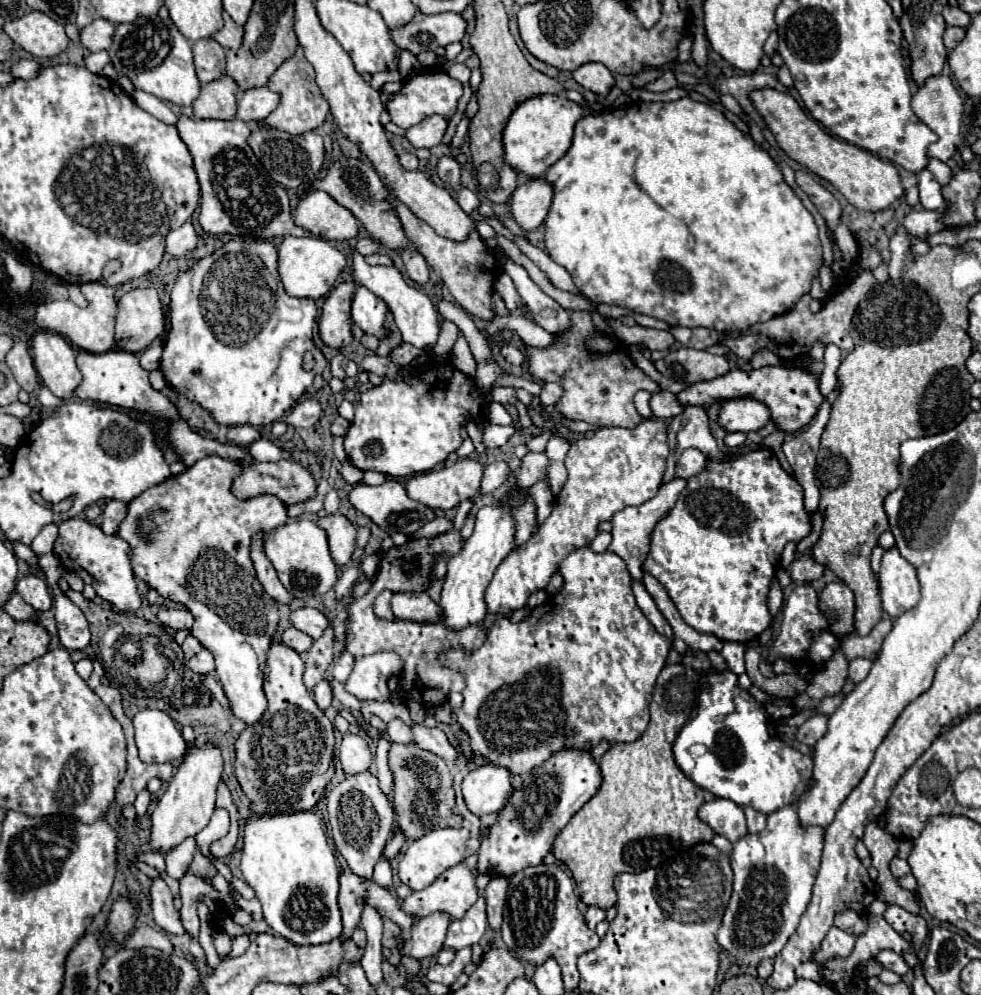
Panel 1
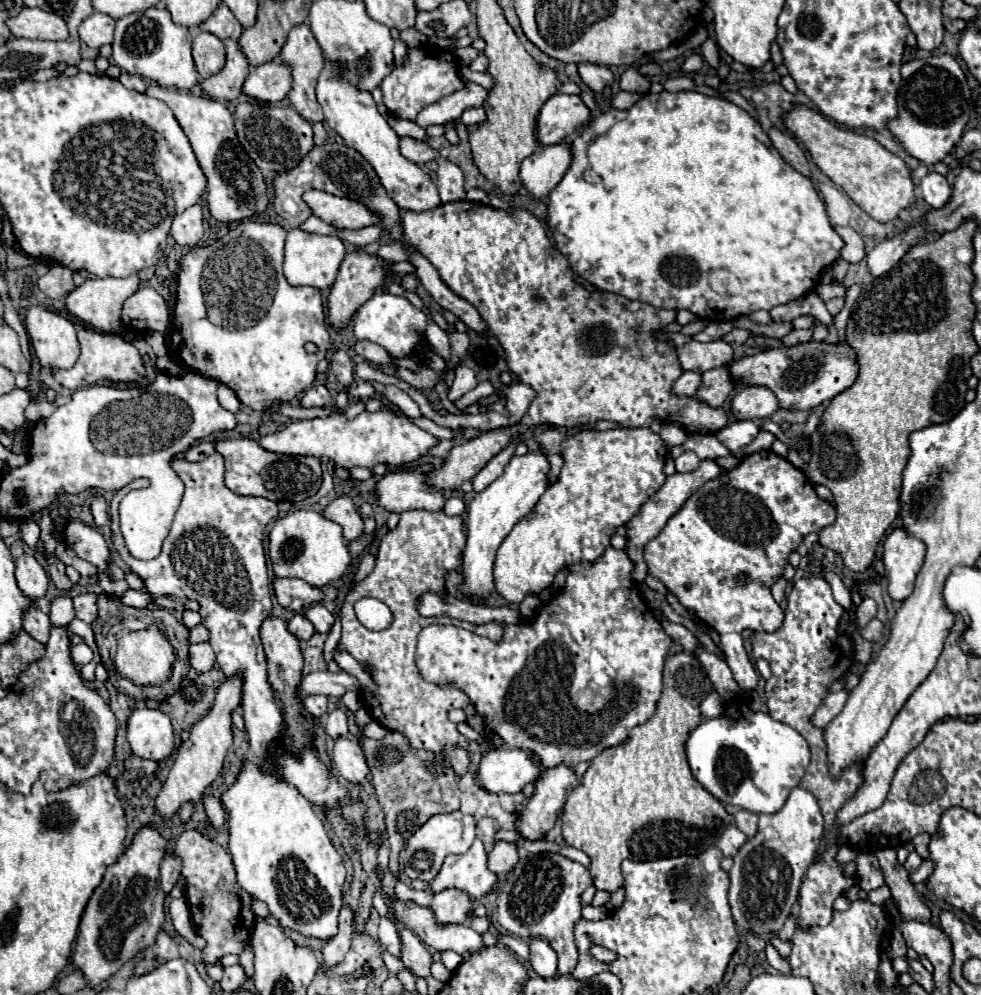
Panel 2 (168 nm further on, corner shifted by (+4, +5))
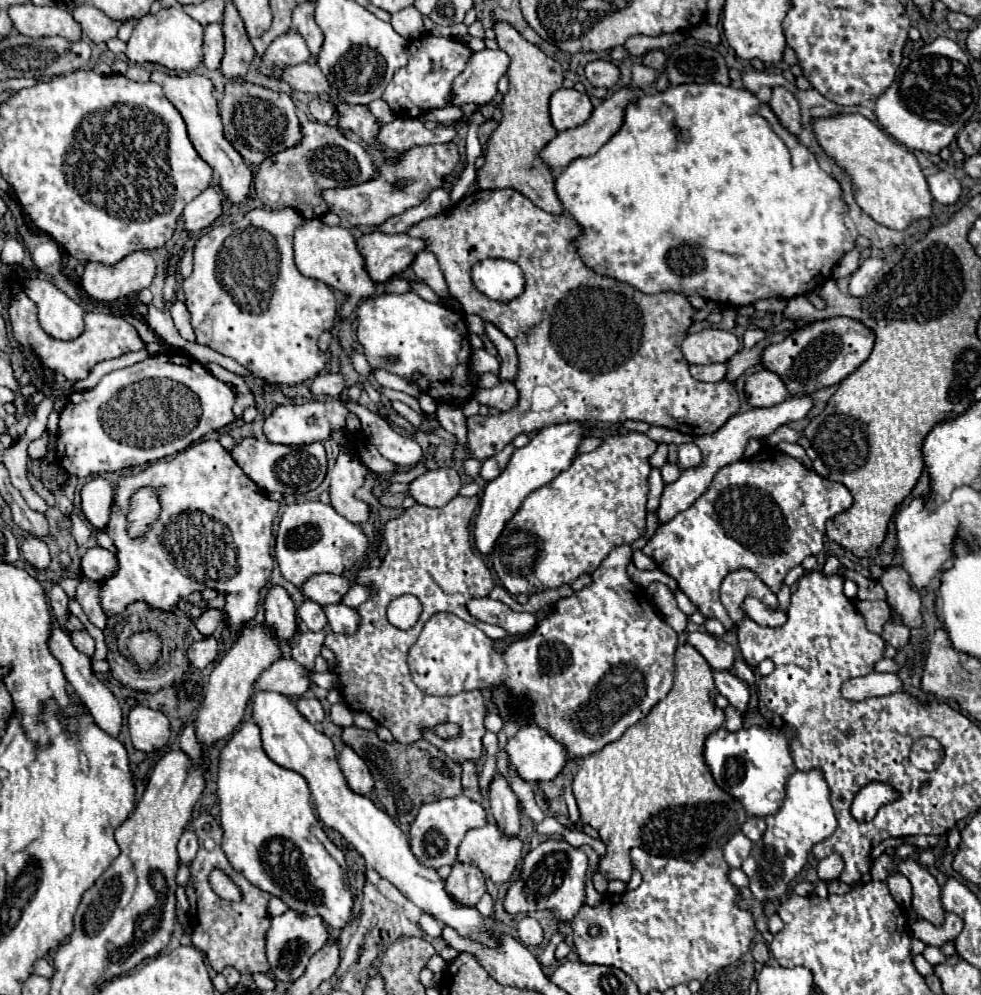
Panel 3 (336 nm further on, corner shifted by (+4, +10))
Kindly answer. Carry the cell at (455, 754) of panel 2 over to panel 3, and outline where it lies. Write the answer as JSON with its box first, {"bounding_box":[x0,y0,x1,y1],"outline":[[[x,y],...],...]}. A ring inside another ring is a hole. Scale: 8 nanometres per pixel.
{"bounding_box":[461,761,479,791],"outline":[[[467,761],[467,763],[461,763],[461,781],[463,781],[463,787],[469,787],[473,791],[479,791],[479,785],[477,785],[477,769],[475,769],[475,763]]]}

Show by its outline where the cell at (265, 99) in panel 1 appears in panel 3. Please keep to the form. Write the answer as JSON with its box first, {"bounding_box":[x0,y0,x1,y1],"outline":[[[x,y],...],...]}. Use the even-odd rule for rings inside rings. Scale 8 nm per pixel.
{"bounding_box":[257,31,309,79],"outline":[[[287,31],[285,35],[277,37],[265,51],[265,55],[259,59],[257,71],[265,77],[273,77],[273,79],[281,79],[281,71],[277,69],[287,69],[291,65],[297,63],[305,63],[309,61],[309,49],[303,41],[301,35],[297,35],[295,31]]]}

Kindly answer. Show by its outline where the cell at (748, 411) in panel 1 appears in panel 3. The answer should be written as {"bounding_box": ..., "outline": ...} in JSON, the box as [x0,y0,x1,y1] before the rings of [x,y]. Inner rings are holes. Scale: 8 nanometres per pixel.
{"bounding_box":[745,371,789,407],"outline":[[[757,371],[745,383],[747,403],[751,407],[773,407],[789,397],[783,381],[773,371]]]}

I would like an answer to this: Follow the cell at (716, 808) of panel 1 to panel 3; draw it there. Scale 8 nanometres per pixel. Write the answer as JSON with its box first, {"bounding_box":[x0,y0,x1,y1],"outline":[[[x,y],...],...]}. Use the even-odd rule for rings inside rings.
{"bounding_box":[723,831,751,867],"outline":[[[741,831],[735,833],[723,847],[723,853],[725,853],[725,861],[731,865],[731,867],[741,867],[743,859],[747,859],[749,851],[751,851],[751,839],[747,839]]]}

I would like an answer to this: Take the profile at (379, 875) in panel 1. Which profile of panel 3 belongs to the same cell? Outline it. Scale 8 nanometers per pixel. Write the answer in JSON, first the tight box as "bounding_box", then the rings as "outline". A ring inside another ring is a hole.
{"bounding_box":[419,913,443,937],"outline":[[[421,913],[419,927],[421,927],[427,935],[431,935],[431,937],[439,937],[439,935],[441,935],[441,927],[443,927],[443,925],[441,925],[435,917],[431,917],[429,913]]]}

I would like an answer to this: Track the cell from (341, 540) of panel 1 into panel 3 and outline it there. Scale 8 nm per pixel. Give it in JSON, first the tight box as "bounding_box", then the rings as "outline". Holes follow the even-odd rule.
{"bounding_box":[331,453,373,525],"outline":[[[341,453],[335,461],[335,467],[331,471],[331,507],[345,519],[349,519],[355,525],[361,525],[369,519],[369,505],[359,501],[355,497],[355,491],[363,485],[365,473],[373,475],[365,469],[361,459],[357,455]]]}

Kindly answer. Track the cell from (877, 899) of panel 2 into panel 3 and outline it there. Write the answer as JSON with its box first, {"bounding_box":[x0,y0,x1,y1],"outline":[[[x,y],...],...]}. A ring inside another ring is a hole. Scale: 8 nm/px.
{"bounding_box":[871,855,895,881],"outline":[[[881,855],[873,867],[871,867],[871,879],[873,881],[887,881],[895,873],[895,861],[889,855]]]}

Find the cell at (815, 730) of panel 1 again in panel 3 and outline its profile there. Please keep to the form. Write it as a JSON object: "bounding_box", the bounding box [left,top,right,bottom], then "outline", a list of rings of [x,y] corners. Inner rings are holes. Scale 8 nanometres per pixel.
{"bounding_box":[841,673,901,701],"outline":[[[869,673],[853,677],[843,683],[841,695],[847,701],[863,701],[869,697],[881,697],[901,691],[901,681],[895,673]]]}

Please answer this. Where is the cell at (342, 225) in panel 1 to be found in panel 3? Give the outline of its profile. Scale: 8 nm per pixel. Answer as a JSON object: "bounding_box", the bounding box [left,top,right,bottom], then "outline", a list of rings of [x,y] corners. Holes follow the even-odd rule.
{"bounding_box":[321,143,457,227],"outline":[[[453,143],[413,147],[411,151],[399,155],[399,161],[393,165],[383,165],[379,177],[355,187],[343,189],[325,189],[321,193],[329,211],[339,215],[339,219],[351,223],[353,227],[377,227],[393,215],[399,215],[427,199],[427,195],[443,185],[443,177],[453,171],[457,163],[457,147]]]}

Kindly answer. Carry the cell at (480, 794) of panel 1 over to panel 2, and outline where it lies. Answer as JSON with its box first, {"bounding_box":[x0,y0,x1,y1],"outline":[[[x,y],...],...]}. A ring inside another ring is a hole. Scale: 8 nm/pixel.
{"bounding_box":[479,748,543,794],"outline":[[[497,748],[483,756],[479,786],[495,794],[519,794],[525,784],[537,782],[543,764],[525,748]]]}

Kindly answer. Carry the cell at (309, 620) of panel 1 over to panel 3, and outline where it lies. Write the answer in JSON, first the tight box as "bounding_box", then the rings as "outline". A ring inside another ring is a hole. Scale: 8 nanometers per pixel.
{"bounding_box":[323,603,359,633],"outline":[[[337,603],[337,605],[325,605],[323,611],[325,611],[329,627],[335,633],[355,633],[357,631],[359,615],[355,613],[355,609]]]}

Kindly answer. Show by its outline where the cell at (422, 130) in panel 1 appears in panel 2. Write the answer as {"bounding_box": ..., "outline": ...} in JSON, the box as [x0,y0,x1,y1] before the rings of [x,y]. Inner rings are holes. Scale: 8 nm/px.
{"bounding_box":[415,80,489,128],"outline":[[[463,80],[463,88],[451,92],[449,96],[441,98],[439,102],[423,108],[415,122],[419,126],[427,128],[431,124],[445,124],[449,120],[457,120],[457,118],[461,118],[461,114],[467,108],[483,106],[487,96],[489,96],[489,92],[483,86],[479,86],[475,82],[469,82],[469,80]]]}

